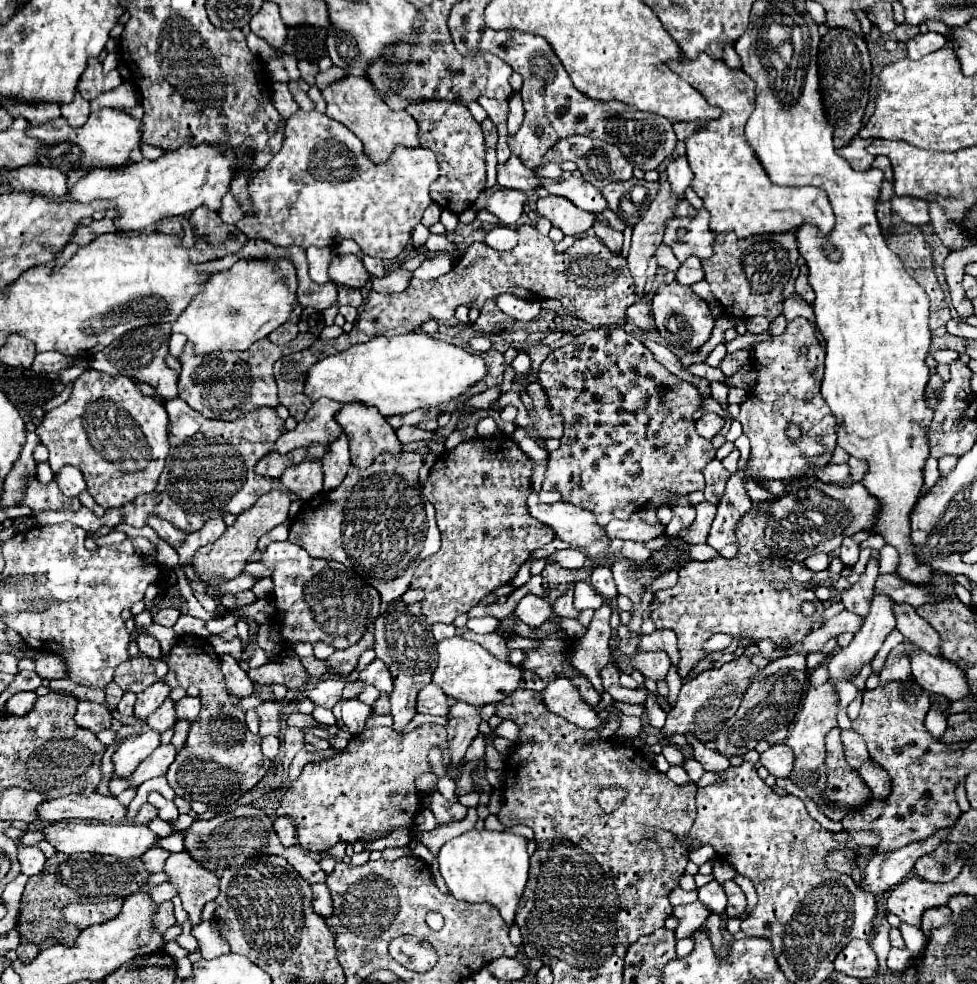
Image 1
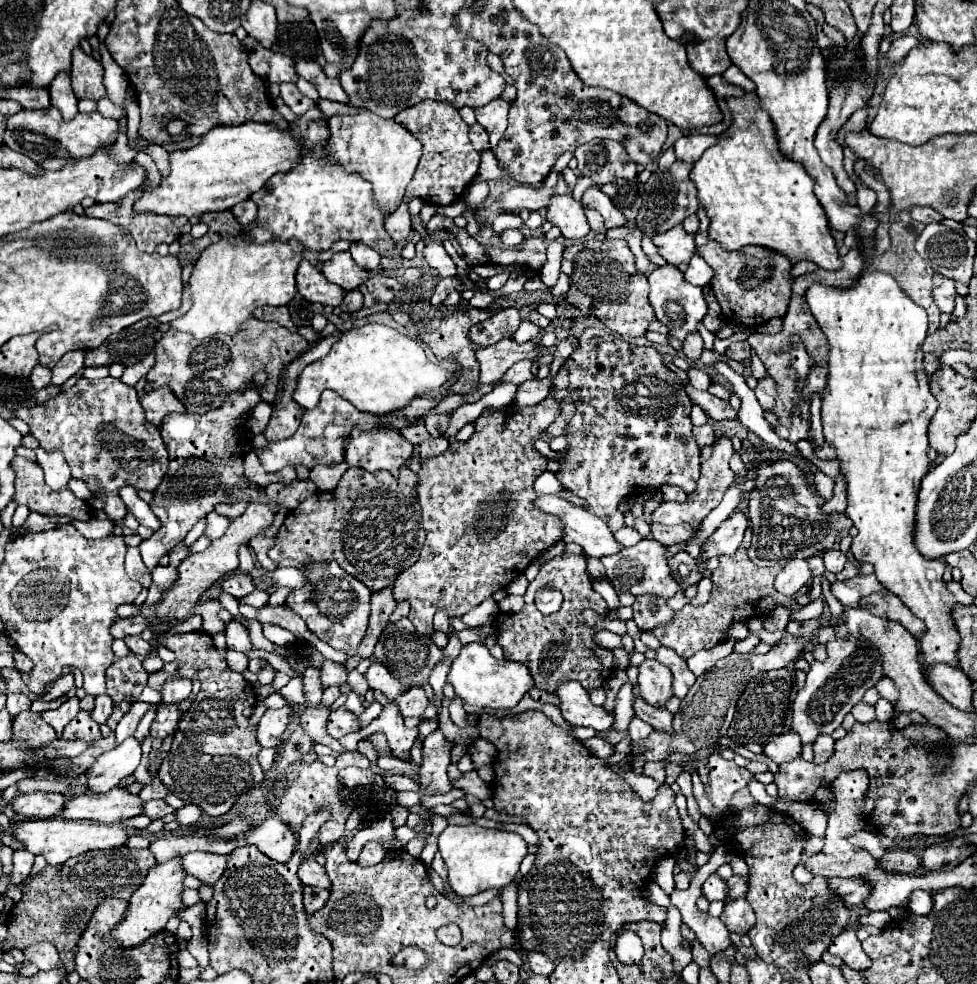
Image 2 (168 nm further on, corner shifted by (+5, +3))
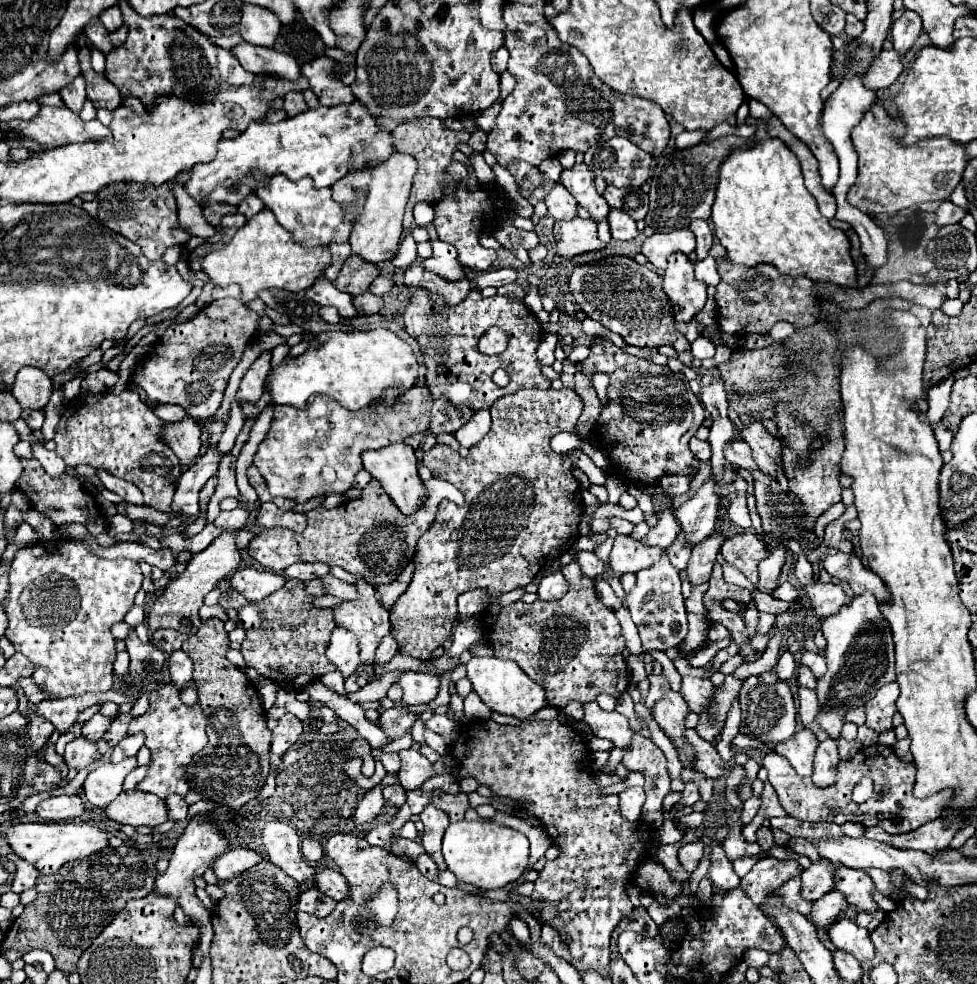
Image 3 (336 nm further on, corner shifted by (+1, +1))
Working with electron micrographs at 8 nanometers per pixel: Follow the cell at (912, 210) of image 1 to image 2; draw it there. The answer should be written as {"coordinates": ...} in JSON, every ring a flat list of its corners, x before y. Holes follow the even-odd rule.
{"coordinates":[[914,206,914,208,910,210,910,214,912,214,914,220,924,222,924,224,942,222,942,220,944,220,944,216,942,216,940,212,936,212,936,210,932,210,932,208,924,208,924,206]]}

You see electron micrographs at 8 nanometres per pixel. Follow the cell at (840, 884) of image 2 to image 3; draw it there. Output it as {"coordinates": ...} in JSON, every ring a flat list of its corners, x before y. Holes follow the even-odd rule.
{"coordinates":[[830,890,826,892,820,900,814,902,812,906,812,920,824,928,824,924,834,922,844,910,848,910,848,900,844,900,844,896,840,896,840,892]]}

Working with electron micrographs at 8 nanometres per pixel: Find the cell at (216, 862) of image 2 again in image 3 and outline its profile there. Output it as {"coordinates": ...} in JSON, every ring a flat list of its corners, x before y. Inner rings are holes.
{"coordinates":[[232,848,224,854,220,854,214,862,212,862,212,870,216,874,218,880,230,880,238,874,242,874,244,870,252,868,254,864,260,862,260,854,248,848]]}

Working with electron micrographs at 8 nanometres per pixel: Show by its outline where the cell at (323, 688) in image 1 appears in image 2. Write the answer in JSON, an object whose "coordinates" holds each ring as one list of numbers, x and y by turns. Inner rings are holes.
{"coordinates":[[332,660,322,662,322,684,324,686,342,686,346,682,348,670,342,664,336,664]]}

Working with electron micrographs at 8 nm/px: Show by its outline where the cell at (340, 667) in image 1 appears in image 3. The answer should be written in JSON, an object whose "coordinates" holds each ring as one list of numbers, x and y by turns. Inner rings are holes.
{"coordinates":[[410,562,394,582,390,582,390,584,386,584,386,586,378,586,378,588,376,588,376,590,378,590,378,594,380,594,380,604,382,604,384,608,390,608,390,606,398,600,398,596,408,588,410,578,412,578,412,572,414,572,414,564]]}

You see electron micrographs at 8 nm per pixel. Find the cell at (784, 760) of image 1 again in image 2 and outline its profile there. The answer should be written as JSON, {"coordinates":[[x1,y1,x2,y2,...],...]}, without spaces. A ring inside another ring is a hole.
{"coordinates":[[784,732,776,738,772,738,766,746,764,746,764,754,768,758,772,758,776,764,784,764,784,762,792,762,796,758,800,758,802,754,802,742,800,736,796,732]]}

